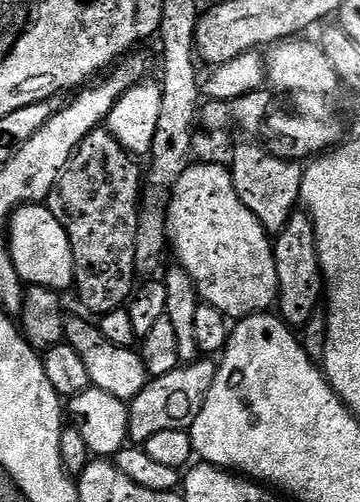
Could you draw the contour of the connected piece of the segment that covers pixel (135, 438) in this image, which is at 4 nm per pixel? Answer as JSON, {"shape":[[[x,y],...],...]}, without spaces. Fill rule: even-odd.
{"shape":[[[210,360],[180,364],[168,376],[150,378],[146,387],[128,404],[128,438],[131,443],[145,444],[156,432],[189,431],[200,416],[204,400],[214,383],[217,365]]]}

